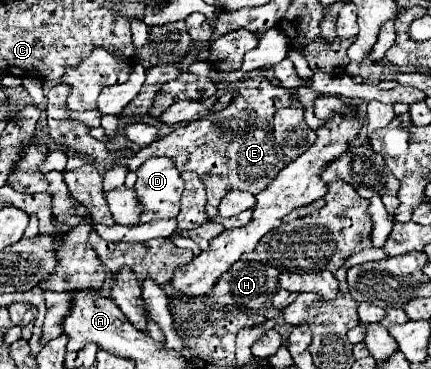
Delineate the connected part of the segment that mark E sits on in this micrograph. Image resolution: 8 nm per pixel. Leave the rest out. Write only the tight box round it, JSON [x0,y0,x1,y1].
[129,74,293,218]

